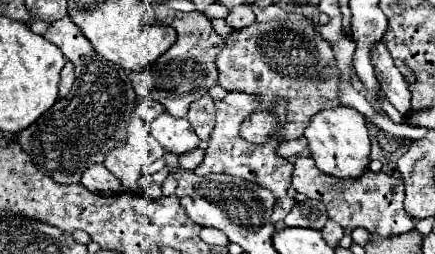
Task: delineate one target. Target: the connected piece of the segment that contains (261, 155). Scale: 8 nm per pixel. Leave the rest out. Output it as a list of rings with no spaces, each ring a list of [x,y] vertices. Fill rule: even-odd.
[[[228,92],[226,98],[216,100],[214,104],[216,104],[216,126],[210,132],[210,146],[206,148],[204,160],[194,172],[200,176],[230,174],[230,176],[244,178],[252,184],[258,184],[258,186],[270,190],[276,198],[272,222],[276,224],[276,222],[284,220],[284,216],[290,212],[297,200],[287,195],[288,188],[290,188],[290,176],[292,176],[292,164],[288,158],[278,156],[278,146],[284,142],[280,130],[276,130],[272,136],[268,136],[268,140],[264,144],[246,142],[240,136],[240,124],[250,120],[250,116],[260,110],[260,98],[246,94],[246,92]]]

